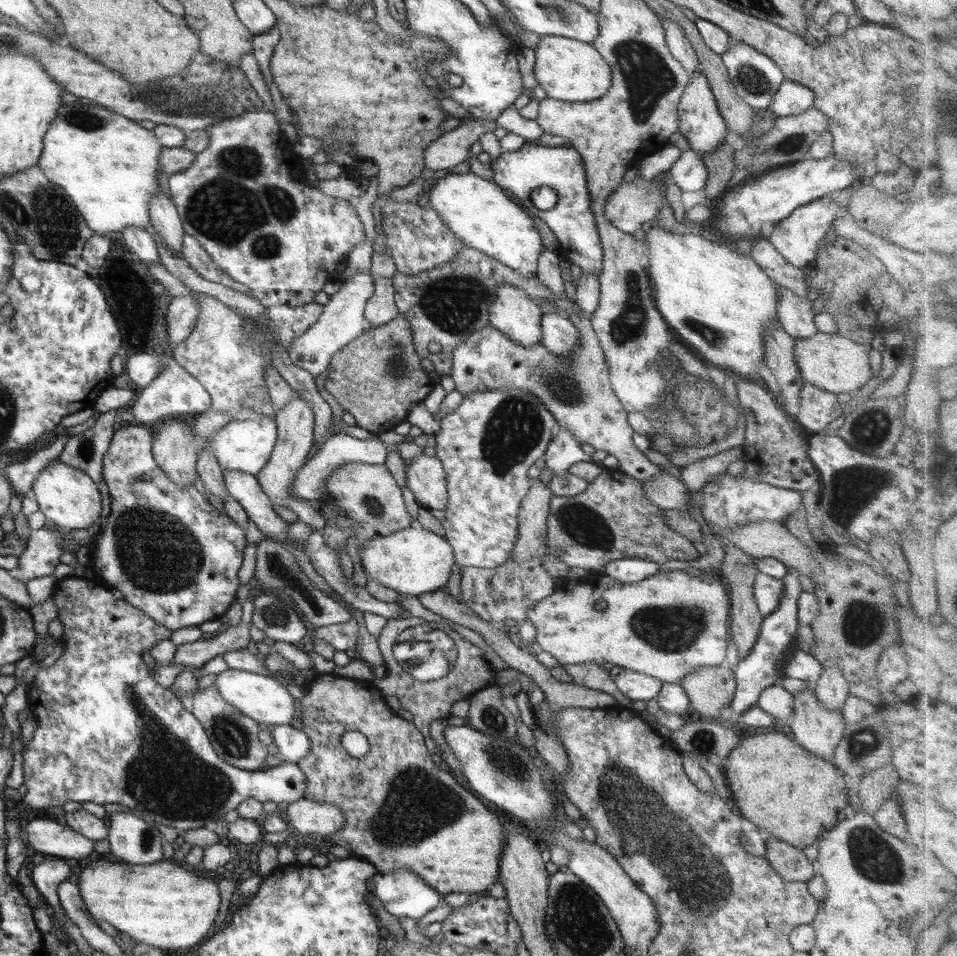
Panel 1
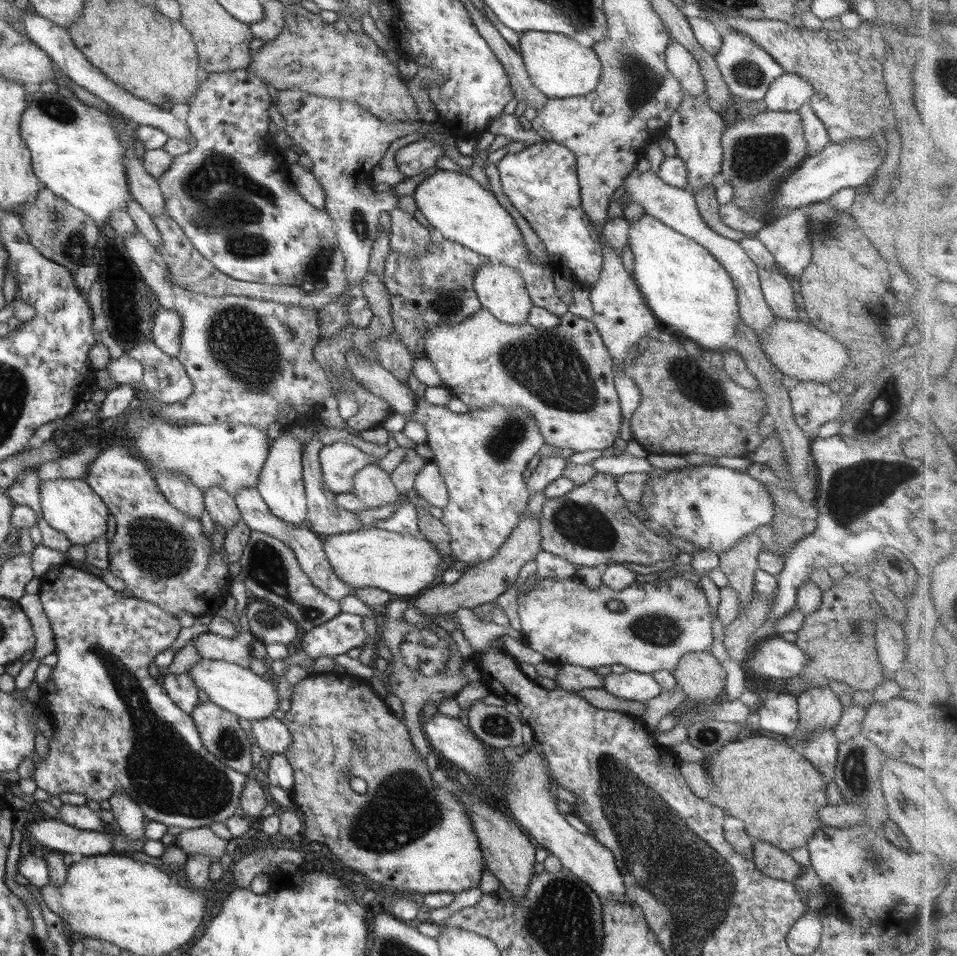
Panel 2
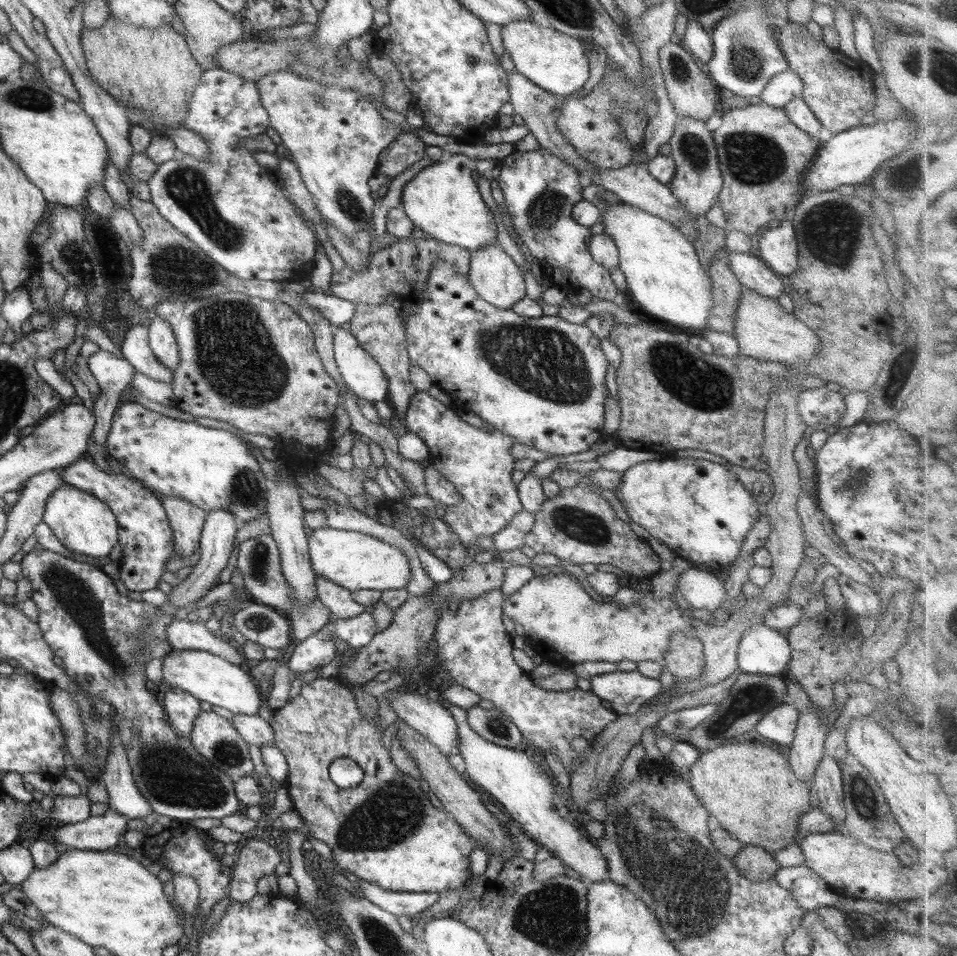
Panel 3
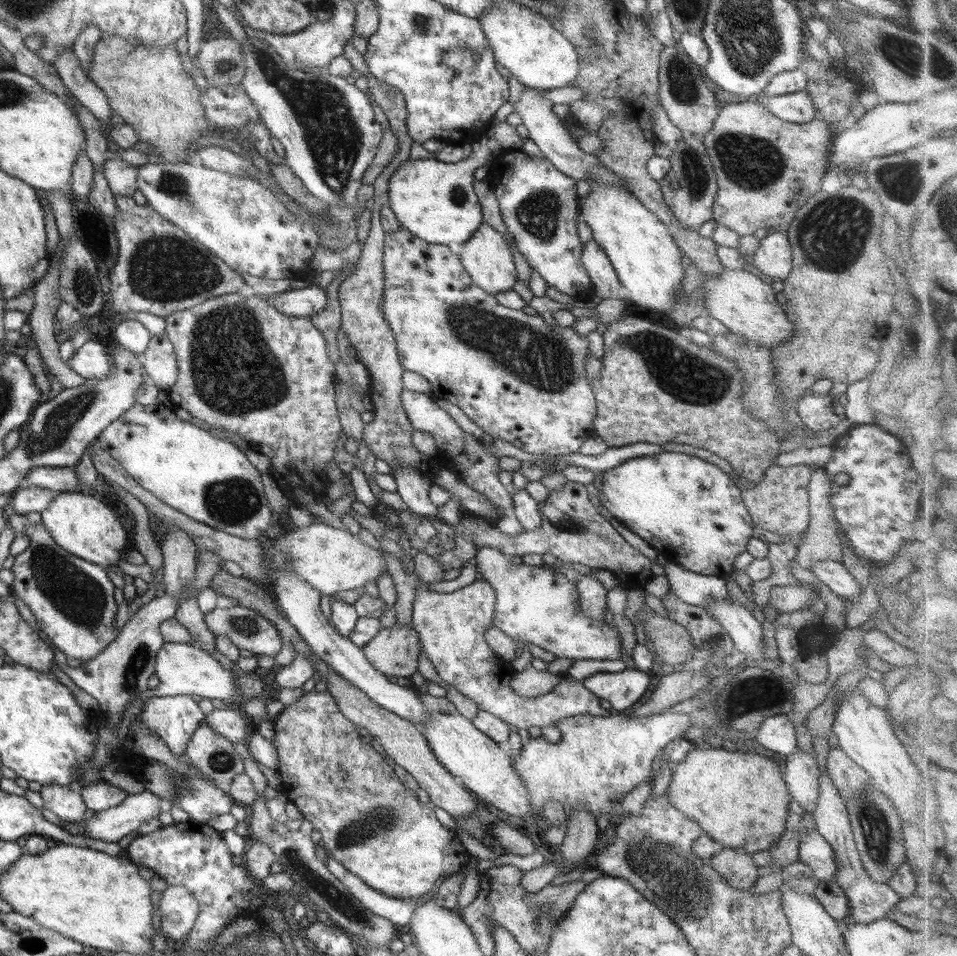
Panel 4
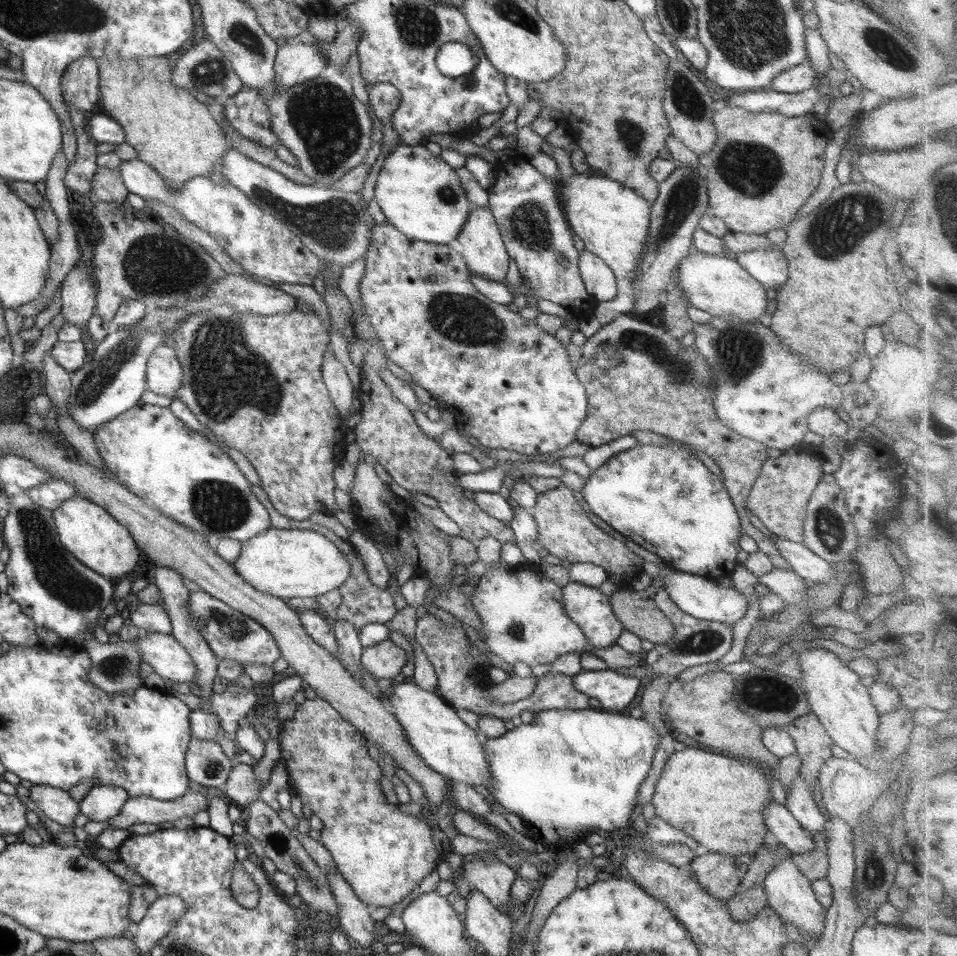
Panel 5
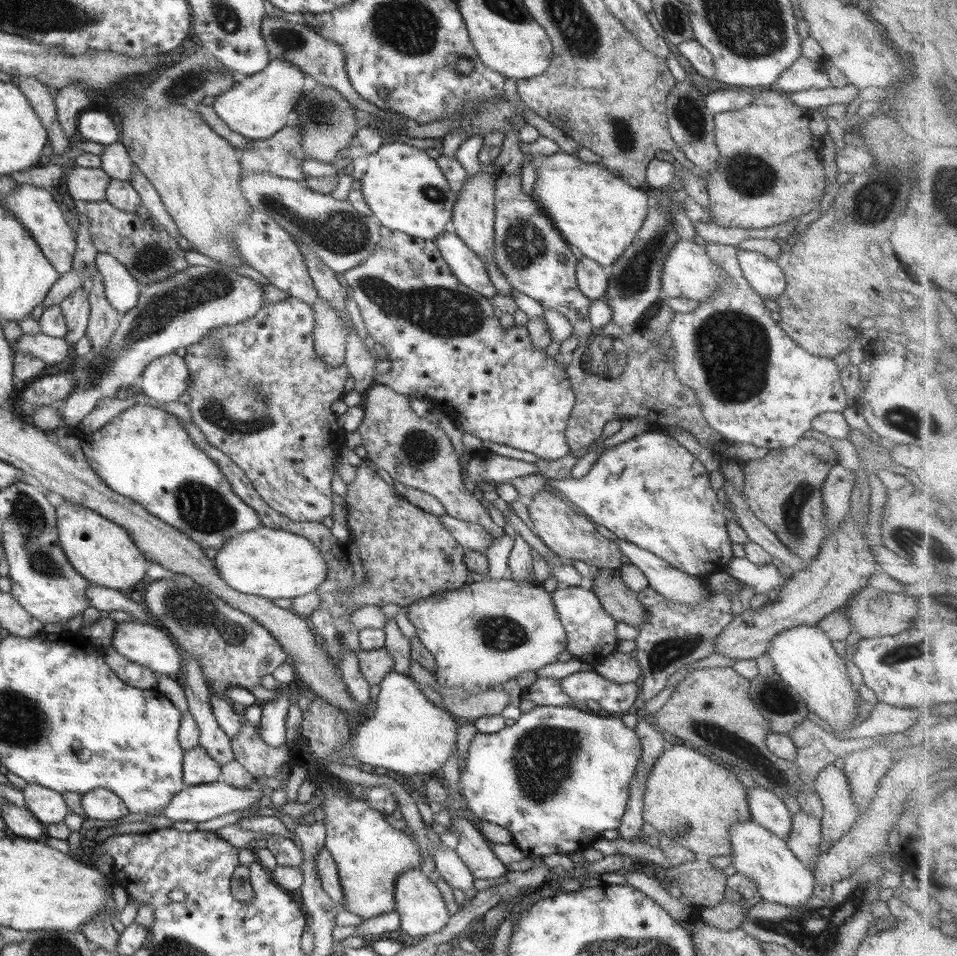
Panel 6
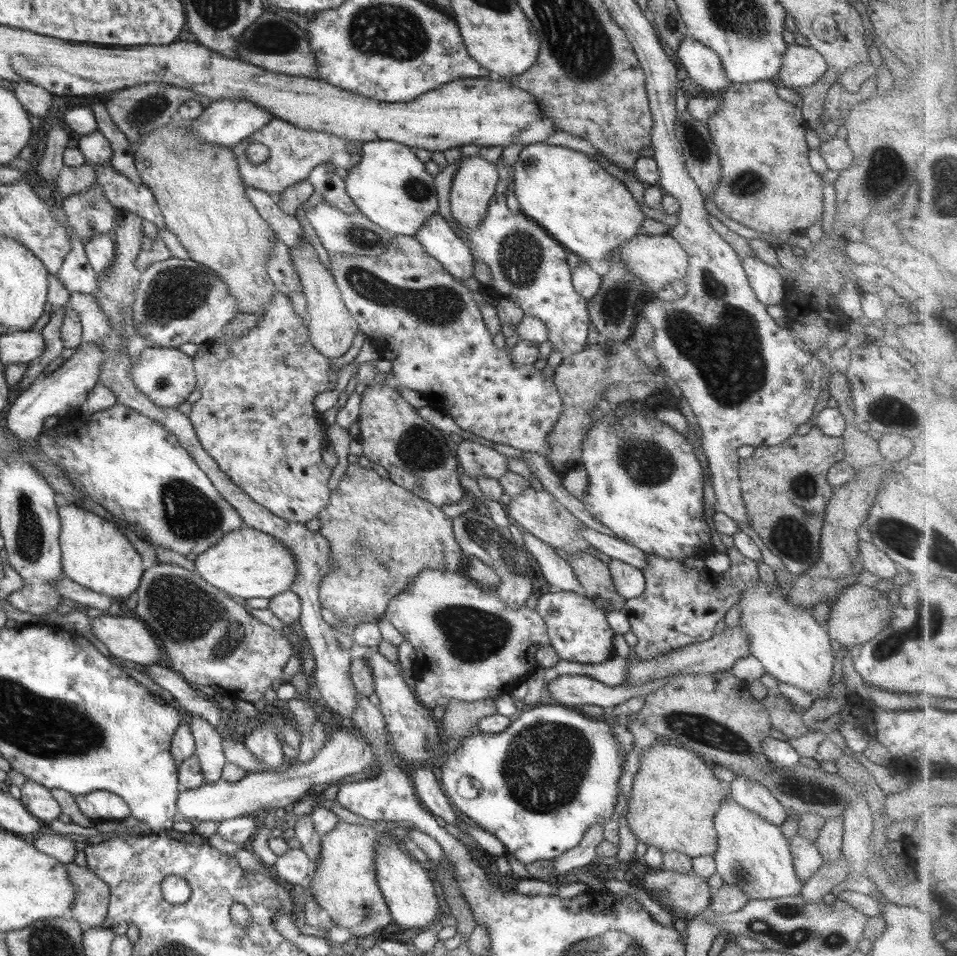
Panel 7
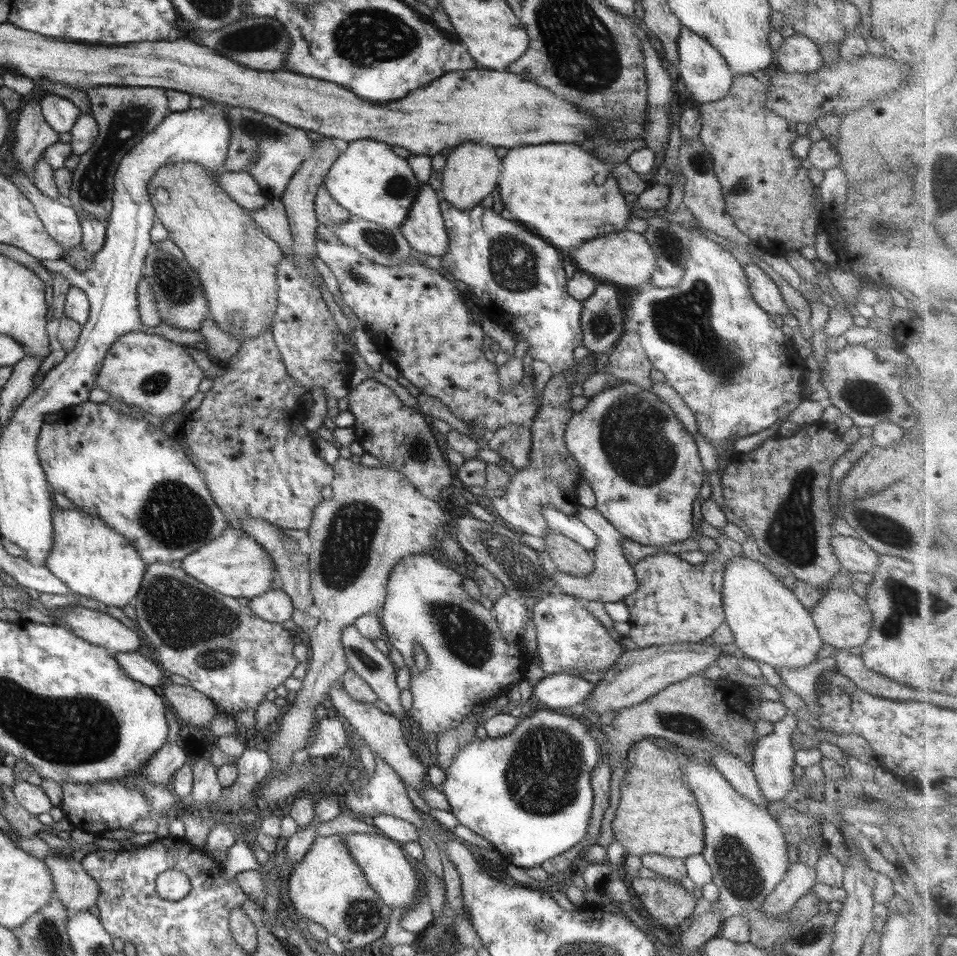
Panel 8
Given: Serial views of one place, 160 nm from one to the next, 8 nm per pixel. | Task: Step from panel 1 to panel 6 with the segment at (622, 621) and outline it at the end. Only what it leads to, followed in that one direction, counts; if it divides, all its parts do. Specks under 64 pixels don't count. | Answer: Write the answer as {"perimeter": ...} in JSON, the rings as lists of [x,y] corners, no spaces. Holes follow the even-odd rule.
{"perimeter":[[[482,580],[480,582],[472,582],[471,584],[466,583],[462,585],[462,588],[454,589],[453,591],[442,591],[441,593],[415,600],[407,607],[408,620],[416,627],[415,636],[418,636],[422,646],[432,653],[436,661],[435,678],[437,684],[444,686],[444,688],[460,687],[470,694],[484,693],[484,691],[491,690],[498,684],[504,685],[510,679],[516,679],[516,677],[520,676],[523,672],[536,672],[540,670],[540,668],[547,666],[547,664],[557,662],[560,652],[566,650],[566,644],[568,644],[564,627],[552,602],[551,593],[547,592],[542,584],[528,580],[521,580],[520,583],[511,581],[495,582],[492,580]],[[615,651],[602,664],[595,665],[594,671],[606,680],[616,684],[635,682],[641,675],[639,663],[633,654]]]}

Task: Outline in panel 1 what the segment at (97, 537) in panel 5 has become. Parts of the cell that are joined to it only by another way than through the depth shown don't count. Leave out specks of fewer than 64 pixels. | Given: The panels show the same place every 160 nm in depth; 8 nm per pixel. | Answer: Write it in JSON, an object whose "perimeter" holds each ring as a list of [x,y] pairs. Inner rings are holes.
{"perimeter":[[[55,458],[46,470],[38,474],[32,490],[39,510],[45,514],[46,520],[65,532],[92,528],[100,518],[102,504],[100,504],[100,490],[83,470],[72,468]]]}

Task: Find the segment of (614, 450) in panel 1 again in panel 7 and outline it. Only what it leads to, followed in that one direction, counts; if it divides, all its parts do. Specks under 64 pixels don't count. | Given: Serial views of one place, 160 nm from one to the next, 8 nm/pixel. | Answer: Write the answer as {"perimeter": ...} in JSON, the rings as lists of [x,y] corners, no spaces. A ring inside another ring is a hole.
{"perimeter":[[[395,235],[390,237],[388,249],[378,257],[357,254],[329,254],[331,275],[334,277],[336,286],[339,288],[343,304],[354,316],[362,331],[370,340],[384,340],[384,346],[392,352],[396,352],[396,358],[382,357],[384,360],[392,360],[394,373],[386,373],[385,382],[389,387],[397,390],[397,386],[404,386],[410,390],[420,392],[433,408],[447,411],[458,426],[476,436],[482,436],[487,441],[510,446],[520,452],[536,452],[536,454],[546,455],[548,449],[548,433],[558,420],[558,415],[562,412],[562,399],[557,388],[550,378],[546,378],[541,371],[535,369],[533,365],[516,366],[511,359],[510,351],[498,348],[492,343],[492,334],[486,328],[480,311],[479,295],[470,291],[462,284],[462,281],[454,278],[435,258],[432,258],[414,236]]]}

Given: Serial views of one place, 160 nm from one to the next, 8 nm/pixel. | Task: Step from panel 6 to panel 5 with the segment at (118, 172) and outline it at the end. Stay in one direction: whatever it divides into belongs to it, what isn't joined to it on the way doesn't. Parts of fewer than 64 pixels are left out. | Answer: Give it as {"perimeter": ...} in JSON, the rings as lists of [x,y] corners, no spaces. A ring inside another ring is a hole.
{"perimeter":[[[137,158],[122,162],[118,171],[128,193],[164,204],[194,226],[206,230],[235,263],[260,280],[268,278],[273,283],[312,285],[323,267],[319,256],[304,247],[302,240],[290,228],[274,216],[264,213],[230,182],[214,184],[206,177],[196,177],[180,189],[172,189],[150,165]]]}

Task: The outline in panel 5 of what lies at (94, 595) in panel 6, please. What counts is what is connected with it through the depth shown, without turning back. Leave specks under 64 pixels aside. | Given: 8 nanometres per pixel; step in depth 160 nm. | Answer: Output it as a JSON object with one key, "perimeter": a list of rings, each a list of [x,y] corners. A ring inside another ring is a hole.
{"perimeter":[[[131,599],[131,602],[127,603],[127,614],[125,615],[141,632],[171,634],[171,620],[162,603],[147,604]]]}

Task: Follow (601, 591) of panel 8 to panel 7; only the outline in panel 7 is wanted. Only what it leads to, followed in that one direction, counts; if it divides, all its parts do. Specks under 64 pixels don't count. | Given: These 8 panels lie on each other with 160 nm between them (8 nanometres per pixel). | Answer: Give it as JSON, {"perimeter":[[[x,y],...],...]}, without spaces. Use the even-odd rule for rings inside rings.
{"perimeter":[[[520,528],[525,540],[525,548],[538,561],[542,576],[547,580],[552,589],[570,591],[583,594],[584,588],[574,574],[567,560],[555,553],[554,548]],[[611,559],[608,568],[612,575],[615,591],[625,600],[636,598],[645,589],[645,576],[631,564]]]}

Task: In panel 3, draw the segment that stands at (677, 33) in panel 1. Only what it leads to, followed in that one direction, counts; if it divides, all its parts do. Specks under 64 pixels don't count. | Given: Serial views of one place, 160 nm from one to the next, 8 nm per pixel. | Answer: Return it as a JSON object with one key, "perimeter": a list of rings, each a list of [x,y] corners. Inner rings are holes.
{"perimeter":[[[677,40],[660,48],[658,62],[662,69],[665,88],[672,106],[680,117],[689,116],[696,120],[706,120],[716,112],[716,85],[712,83],[703,65],[690,54]]]}

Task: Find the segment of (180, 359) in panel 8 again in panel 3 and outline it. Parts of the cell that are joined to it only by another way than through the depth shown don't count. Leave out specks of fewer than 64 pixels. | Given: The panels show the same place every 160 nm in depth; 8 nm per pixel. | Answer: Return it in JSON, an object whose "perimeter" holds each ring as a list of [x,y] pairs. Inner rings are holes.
{"perimeter":[[[159,316],[147,319],[149,327],[149,345],[154,356],[166,368],[176,369],[179,363],[178,343],[171,326]]]}

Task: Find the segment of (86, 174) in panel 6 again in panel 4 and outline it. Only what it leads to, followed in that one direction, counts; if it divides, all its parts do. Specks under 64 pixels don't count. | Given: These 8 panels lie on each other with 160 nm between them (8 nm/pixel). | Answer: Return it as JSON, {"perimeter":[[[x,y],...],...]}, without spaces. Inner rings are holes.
{"perimeter":[[[114,156],[104,164],[103,174],[114,195],[133,197],[138,191],[138,168]]]}

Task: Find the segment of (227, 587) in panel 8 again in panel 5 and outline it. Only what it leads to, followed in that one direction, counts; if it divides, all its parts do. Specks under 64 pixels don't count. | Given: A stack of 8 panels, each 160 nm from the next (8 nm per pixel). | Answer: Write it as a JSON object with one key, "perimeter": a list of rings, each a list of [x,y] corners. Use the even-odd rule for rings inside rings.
{"perimeter":[[[270,527],[242,542],[233,567],[256,590],[284,600],[322,596],[337,589],[350,574],[350,563],[343,552],[322,533],[310,529]]]}

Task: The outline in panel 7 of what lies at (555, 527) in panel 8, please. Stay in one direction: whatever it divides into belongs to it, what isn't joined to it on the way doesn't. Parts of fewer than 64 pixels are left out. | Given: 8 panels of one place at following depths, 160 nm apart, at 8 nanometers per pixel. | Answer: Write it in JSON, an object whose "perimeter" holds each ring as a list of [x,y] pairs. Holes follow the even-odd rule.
{"perimeter":[[[582,527],[579,534],[585,537],[590,547],[597,548],[612,559],[631,564],[636,570],[642,570],[647,565],[649,555],[646,552],[618,537],[602,534],[590,527]]]}

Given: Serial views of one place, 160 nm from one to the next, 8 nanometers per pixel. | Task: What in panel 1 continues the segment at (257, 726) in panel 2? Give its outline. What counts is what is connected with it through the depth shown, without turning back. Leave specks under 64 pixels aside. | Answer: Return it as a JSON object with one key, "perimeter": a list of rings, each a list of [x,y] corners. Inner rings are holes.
{"perimeter":[[[271,725],[270,736],[272,736],[275,748],[272,750],[289,763],[298,763],[310,750],[309,738],[300,729],[297,730],[290,725]]]}

